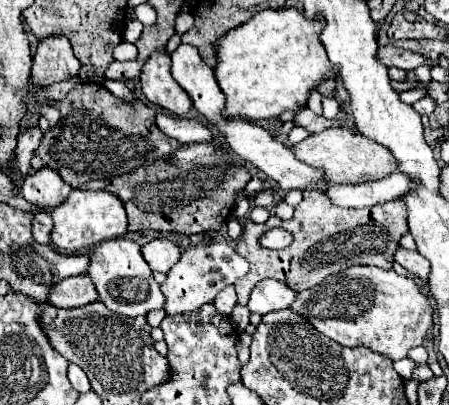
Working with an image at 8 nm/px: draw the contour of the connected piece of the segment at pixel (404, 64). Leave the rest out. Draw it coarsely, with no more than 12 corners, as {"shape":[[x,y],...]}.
{"shape":[[380,46],[378,60],[386,66],[414,70],[430,66],[426,56],[396,46]]}

